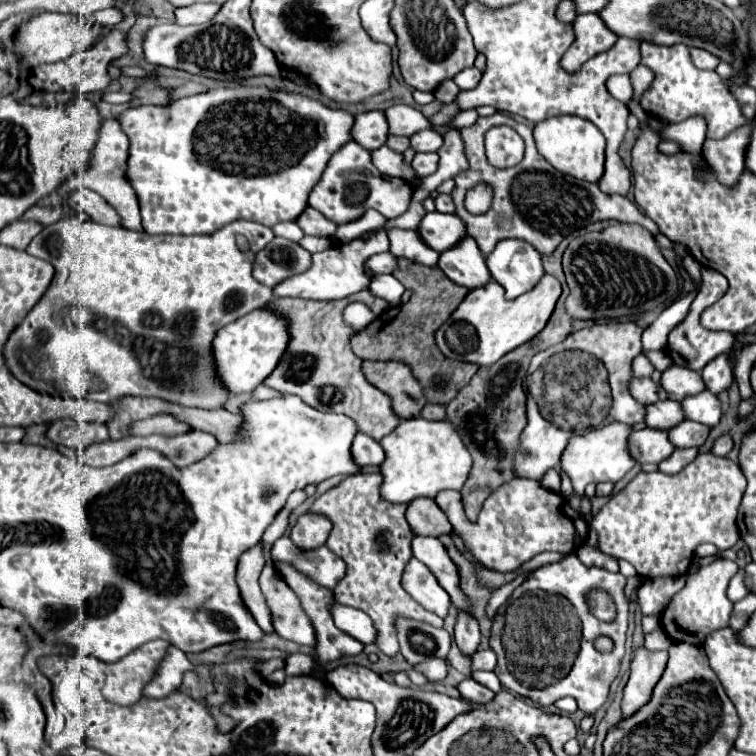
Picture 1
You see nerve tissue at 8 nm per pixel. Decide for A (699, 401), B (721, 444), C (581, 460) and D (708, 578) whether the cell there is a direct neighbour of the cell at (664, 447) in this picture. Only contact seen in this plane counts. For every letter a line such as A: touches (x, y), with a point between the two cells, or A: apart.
A: apart
B: apart
C: touches (629, 449)
D: apart

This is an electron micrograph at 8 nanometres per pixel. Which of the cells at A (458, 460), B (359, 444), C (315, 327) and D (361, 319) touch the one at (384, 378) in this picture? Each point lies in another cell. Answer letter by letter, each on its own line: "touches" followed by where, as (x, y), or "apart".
A: touches (410, 418)
B: apart
C: touches (380, 390)
D: apart

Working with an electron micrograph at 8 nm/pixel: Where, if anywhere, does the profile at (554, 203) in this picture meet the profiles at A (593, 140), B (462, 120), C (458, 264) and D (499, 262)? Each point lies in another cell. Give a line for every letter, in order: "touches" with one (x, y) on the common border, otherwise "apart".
A: touches (553, 166)
B: touches (470, 125)
C: touches (478, 244)
D: touches (516, 238)

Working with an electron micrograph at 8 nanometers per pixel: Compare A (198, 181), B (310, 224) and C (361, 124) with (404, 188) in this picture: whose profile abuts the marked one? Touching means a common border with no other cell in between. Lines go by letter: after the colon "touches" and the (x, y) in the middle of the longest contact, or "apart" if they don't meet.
A: touches (324, 171)
B: touches (323, 214)
C: touches (361, 145)

